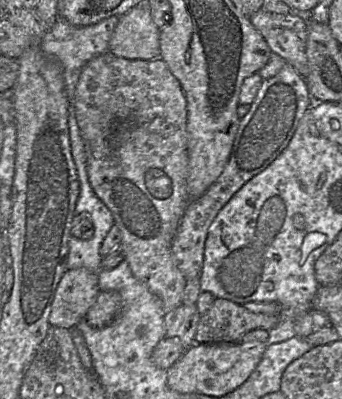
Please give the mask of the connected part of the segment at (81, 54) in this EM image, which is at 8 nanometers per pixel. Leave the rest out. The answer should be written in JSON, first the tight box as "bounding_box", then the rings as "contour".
{"bounding_box":[40,16,119,103],"contour":[[[111,16],[89,26],[75,26],[64,18],[59,17],[43,37],[40,43],[41,50],[45,54],[55,57],[63,66],[65,90],[71,103],[73,102],[74,92],[83,67],[95,56],[109,51],[109,41],[119,17]]]}

